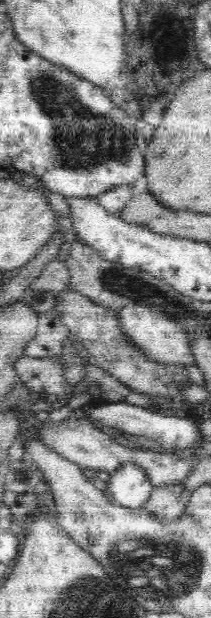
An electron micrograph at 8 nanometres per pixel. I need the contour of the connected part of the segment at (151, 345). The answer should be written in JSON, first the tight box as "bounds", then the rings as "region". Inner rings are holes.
{"bounds":[118,306,194,365],"region":[[[125,306],[118,311],[118,322],[125,339],[133,343],[146,358],[161,364],[193,365],[194,358],[189,343],[188,334],[181,330],[174,318],[169,318],[166,312],[152,308],[151,306]]]}

